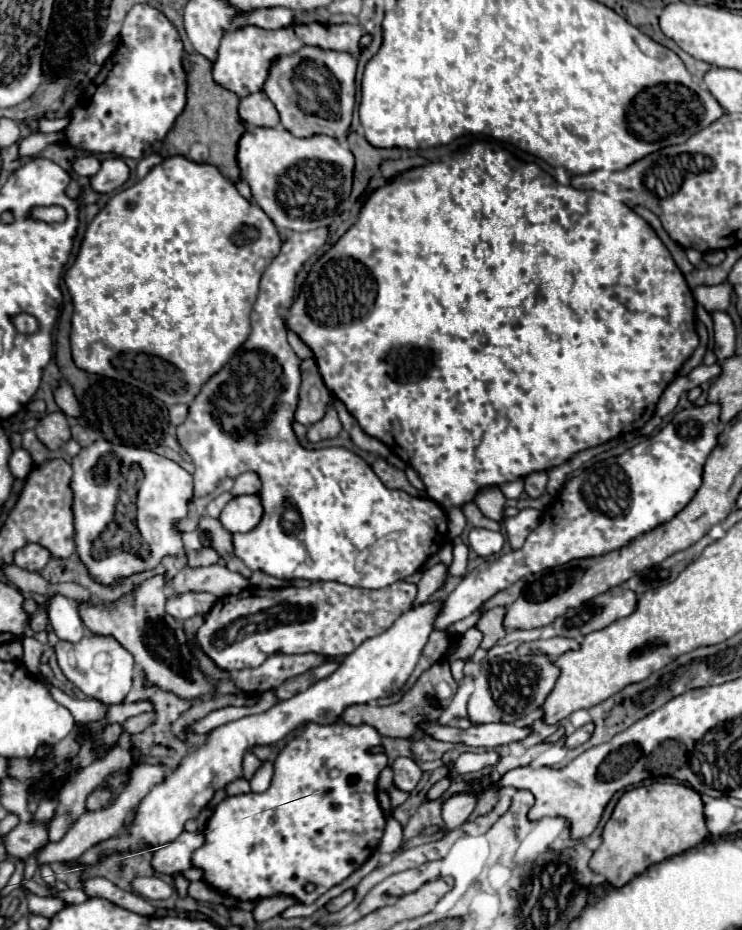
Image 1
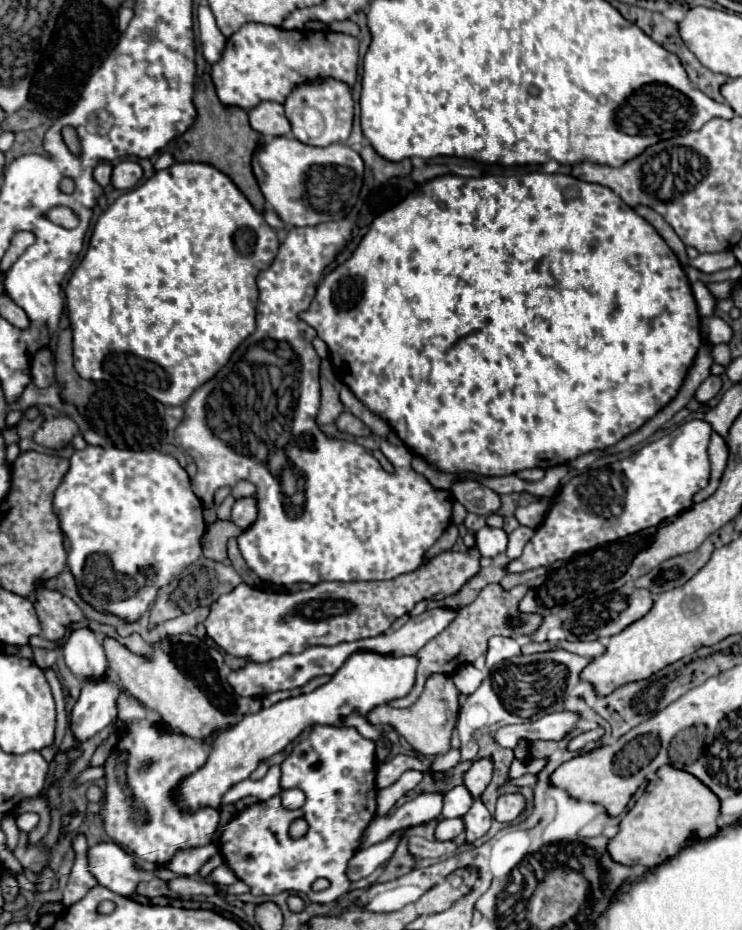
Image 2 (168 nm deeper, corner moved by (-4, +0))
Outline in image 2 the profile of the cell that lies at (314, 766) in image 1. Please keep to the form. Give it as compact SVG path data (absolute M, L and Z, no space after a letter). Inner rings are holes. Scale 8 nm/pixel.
M315 725L307 739L297 743L293 751L285 757L285 773L281 777L281 787L291 789L299 787L305 793L305 805L301 809L289 811L281 805L281 797L275 795L267 801L255 803L251 807L245 807L239 811L221 831L219 837L219 853L225 859L225 865L251 887L253 895L277 895L283 891L297 891L305 893L313 903L333 903L339 897L343 897L351 881L347 877L347 865L349 859L359 851L359 845L363 841L363 833L373 821L373 815L377 811L377 801L373 797L373 791L377 793L375 785L375 743L367 737L363 737L353 727L329 727L329 725ZM295 819L305 819L309 825L309 831L301 839L293 839L289 835L289 827ZM319 877L329 879L331 887L327 891L311 891L311 883Z

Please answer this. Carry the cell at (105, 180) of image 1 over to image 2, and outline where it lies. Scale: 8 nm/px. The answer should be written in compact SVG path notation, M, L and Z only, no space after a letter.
M119 161L111 173L111 185L115 189L131 189L141 179L143 171L135 161Z

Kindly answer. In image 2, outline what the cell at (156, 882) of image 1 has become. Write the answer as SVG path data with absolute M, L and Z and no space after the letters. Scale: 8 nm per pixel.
M175 877L171 881L167 881L167 887L177 893L179 897L193 897L193 895L213 895L217 893L217 887L213 883L205 883L197 877Z

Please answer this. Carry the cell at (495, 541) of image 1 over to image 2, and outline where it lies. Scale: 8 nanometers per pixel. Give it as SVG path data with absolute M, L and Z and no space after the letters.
M483 527L475 533L475 541L481 557L495 557L507 549L507 535L503 529Z

